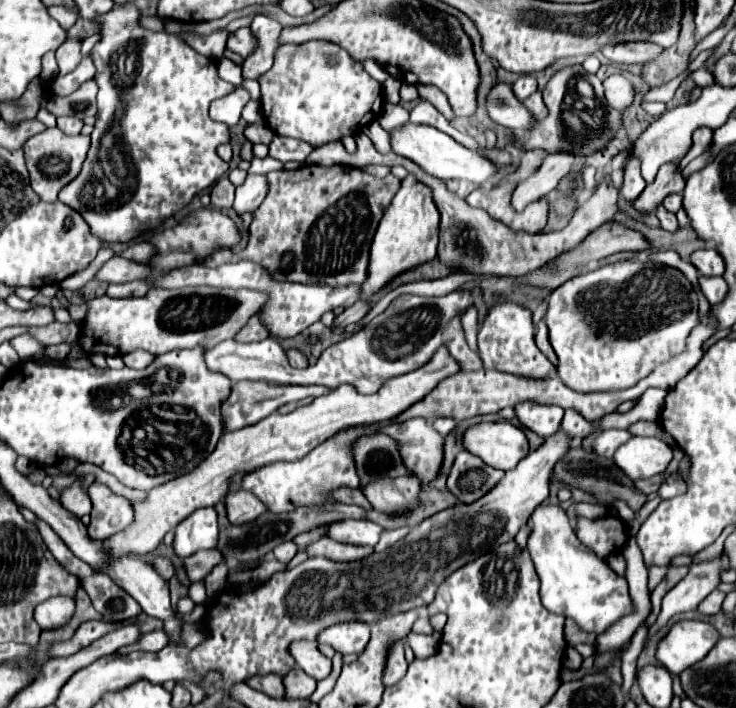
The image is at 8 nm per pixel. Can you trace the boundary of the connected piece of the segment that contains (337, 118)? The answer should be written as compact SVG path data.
M310 40L302 44L282 44L274 54L274 64L260 78L260 102L262 114L268 126L278 136L300 138L312 148L320 148L328 142L338 142L344 136L358 134L364 126L374 122L382 112L382 84L378 84L364 70L362 62L350 58L350 54L326 40Z

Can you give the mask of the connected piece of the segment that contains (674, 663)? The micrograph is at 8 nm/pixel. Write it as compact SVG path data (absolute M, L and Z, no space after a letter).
M680 620L656 646L656 658L672 674L680 674L686 666L700 662L712 646L718 642L720 634L710 622L702 620Z

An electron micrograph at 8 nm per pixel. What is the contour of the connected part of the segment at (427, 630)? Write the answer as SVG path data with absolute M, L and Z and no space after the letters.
M422 608L422 612L420 612L420 618L418 618L418 622L412 626L412 630L416 632L416 634L432 634L432 626L430 626L430 622L428 622L428 612Z

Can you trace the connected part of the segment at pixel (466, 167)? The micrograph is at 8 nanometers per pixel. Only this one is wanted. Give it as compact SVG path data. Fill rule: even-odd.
M406 122L402 126L396 126L396 128L388 130L388 134L390 134L390 148L392 148L392 152L396 152L398 156L404 156L404 158L416 162L430 176L436 176L436 178L442 178L442 180L460 178L460 180L470 180L474 184L484 184L496 172L496 166L492 166L478 152L464 148L454 138L450 138L448 134L440 132L434 126Z

